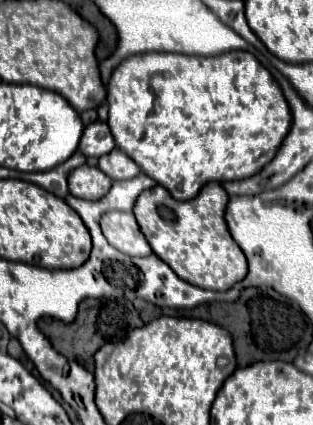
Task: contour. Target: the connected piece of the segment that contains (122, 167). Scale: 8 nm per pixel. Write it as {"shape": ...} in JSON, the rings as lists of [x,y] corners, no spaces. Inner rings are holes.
{"shape":[[[114,148],[110,154],[102,156],[98,160],[98,168],[108,174],[112,180],[130,180],[134,176],[140,174],[140,168],[132,162],[132,158],[128,158],[122,150]]]}

